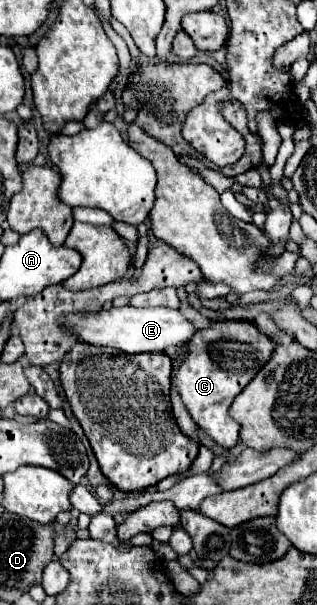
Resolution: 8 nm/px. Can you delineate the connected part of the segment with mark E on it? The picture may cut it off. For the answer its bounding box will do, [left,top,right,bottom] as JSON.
[63,308,197,354]

